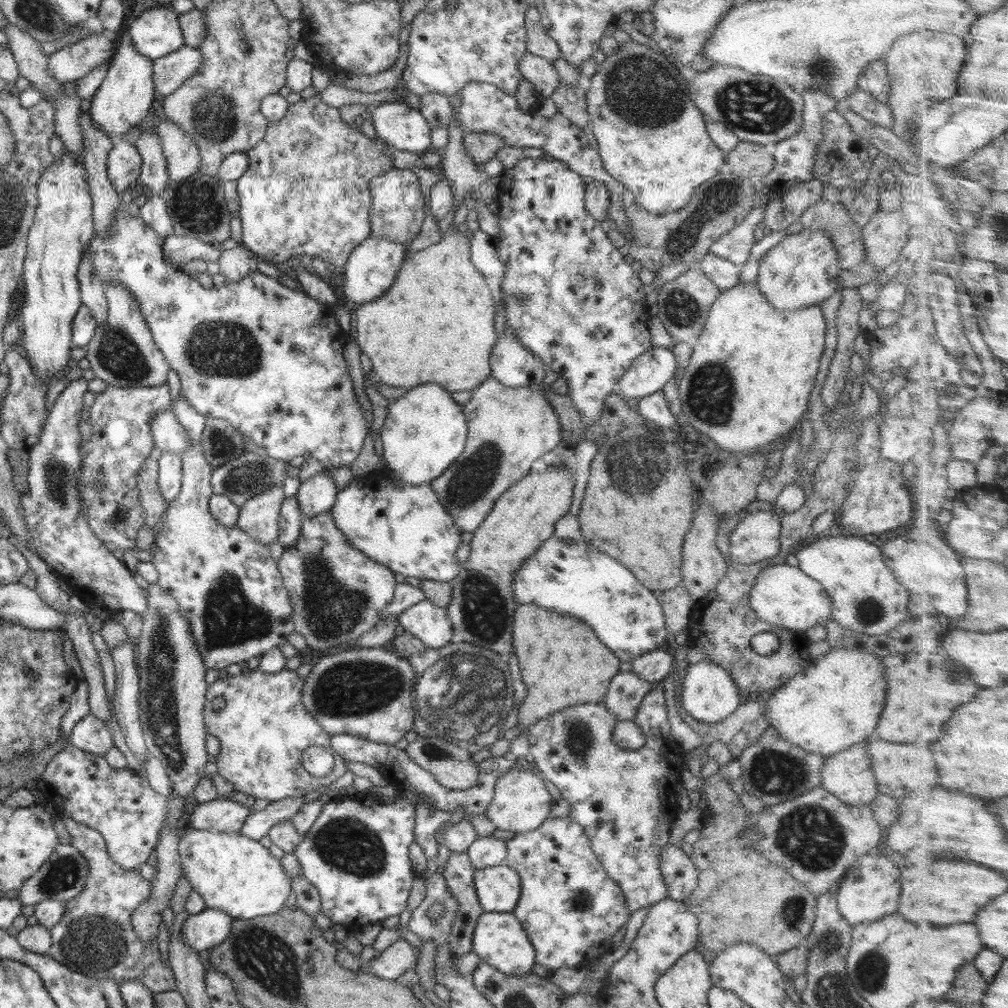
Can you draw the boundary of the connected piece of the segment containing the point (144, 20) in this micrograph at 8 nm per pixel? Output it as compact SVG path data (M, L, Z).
M168 7L147 9L130 24L127 33L135 49L152 60L185 45L177 13Z

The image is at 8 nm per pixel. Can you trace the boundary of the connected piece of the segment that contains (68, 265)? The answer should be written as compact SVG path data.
M65 150L64 155L54 160L53 164L44 171L38 182L34 223L27 234L27 252L21 272L24 281L24 302L22 302L22 320L24 321L24 336L20 340L20 350L26 356L30 368L37 378L48 380L48 383L56 374L65 372L66 364L71 359L72 324L78 309L83 305L78 288L76 273L85 252L88 251L90 240L95 236L94 215L92 215L92 193L86 181L85 168L83 167L83 155L75 156L73 152Z

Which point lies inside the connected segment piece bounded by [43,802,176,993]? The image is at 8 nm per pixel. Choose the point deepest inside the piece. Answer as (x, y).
(94, 937)

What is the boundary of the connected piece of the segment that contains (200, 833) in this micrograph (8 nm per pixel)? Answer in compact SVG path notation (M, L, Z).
M194 828L181 831L178 845L183 874L191 890L201 894L207 908L227 912L236 919L276 914L291 891L291 878L260 841L240 832L208 832Z

